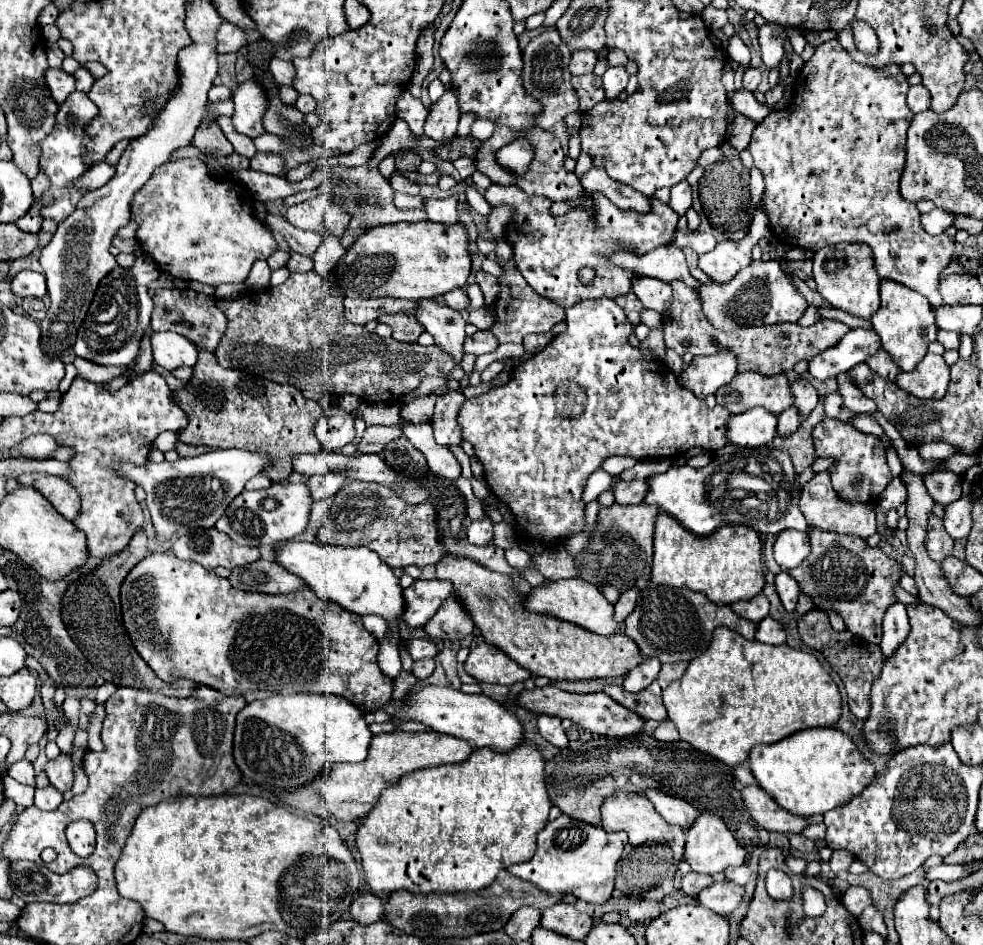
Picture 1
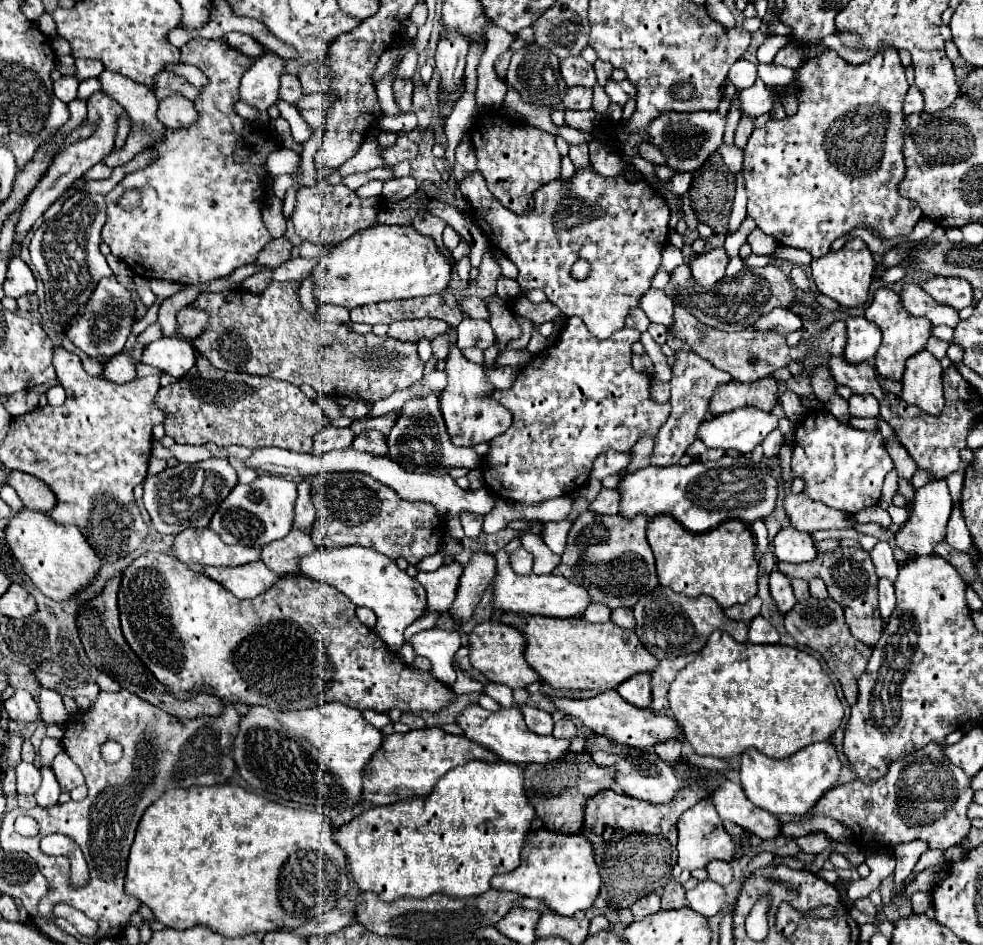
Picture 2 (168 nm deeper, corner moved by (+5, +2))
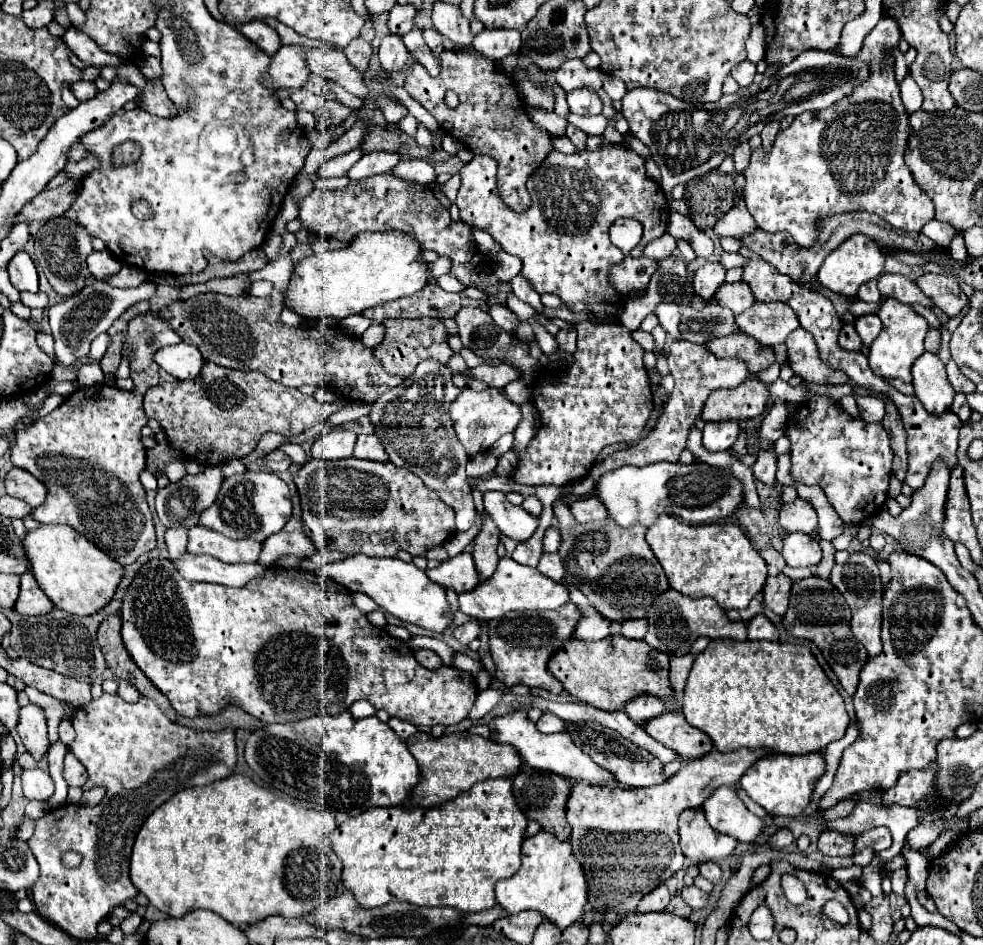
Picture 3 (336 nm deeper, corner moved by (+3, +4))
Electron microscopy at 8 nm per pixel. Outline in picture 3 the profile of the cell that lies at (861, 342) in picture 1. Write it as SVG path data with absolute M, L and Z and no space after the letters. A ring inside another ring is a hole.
M862 315L856 319L854 327L856 327L858 335L864 339L864 345L870 345L876 339L876 335L880 333L882 323L880 323L878 315Z

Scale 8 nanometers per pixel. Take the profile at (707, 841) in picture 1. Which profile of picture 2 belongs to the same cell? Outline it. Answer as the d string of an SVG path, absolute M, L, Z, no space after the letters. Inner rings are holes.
M702 799L692 809L684 811L678 819L678 865L682 869L694 871L706 867L710 861L722 859L732 861L734 859L734 843L726 829L722 827L722 819L718 817L712 801Z

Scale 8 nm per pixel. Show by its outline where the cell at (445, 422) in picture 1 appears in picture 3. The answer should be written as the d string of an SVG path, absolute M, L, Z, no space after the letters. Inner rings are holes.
M488 387L482 393L462 389L458 399L450 405L450 417L452 417L452 425L454 425L458 441L464 445L466 453L472 457L480 451L488 451L492 443L496 443L502 435L514 433L514 429L518 427L522 419L522 413L520 413L520 407L512 403L502 389Z

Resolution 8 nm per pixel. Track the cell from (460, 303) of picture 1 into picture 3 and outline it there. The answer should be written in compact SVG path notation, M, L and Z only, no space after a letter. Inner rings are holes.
M492 305L492 307L490 307L490 317L494 319L494 323L496 323L498 327L502 327L504 331L510 331L510 333L514 333L516 327L520 325L518 315L516 315L512 309L504 307L504 305Z

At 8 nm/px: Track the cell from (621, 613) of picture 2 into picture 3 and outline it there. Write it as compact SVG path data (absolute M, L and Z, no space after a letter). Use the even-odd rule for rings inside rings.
M632 619L632 621L624 621L620 625L622 635L630 637L630 639L644 639L646 631L648 631L648 623L646 619Z

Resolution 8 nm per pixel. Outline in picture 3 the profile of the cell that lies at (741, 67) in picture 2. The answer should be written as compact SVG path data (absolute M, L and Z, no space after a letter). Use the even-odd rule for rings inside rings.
M742 61L738 67L732 69L732 77L738 81L740 87L748 87L754 81L754 75L756 75L756 65L748 61Z

